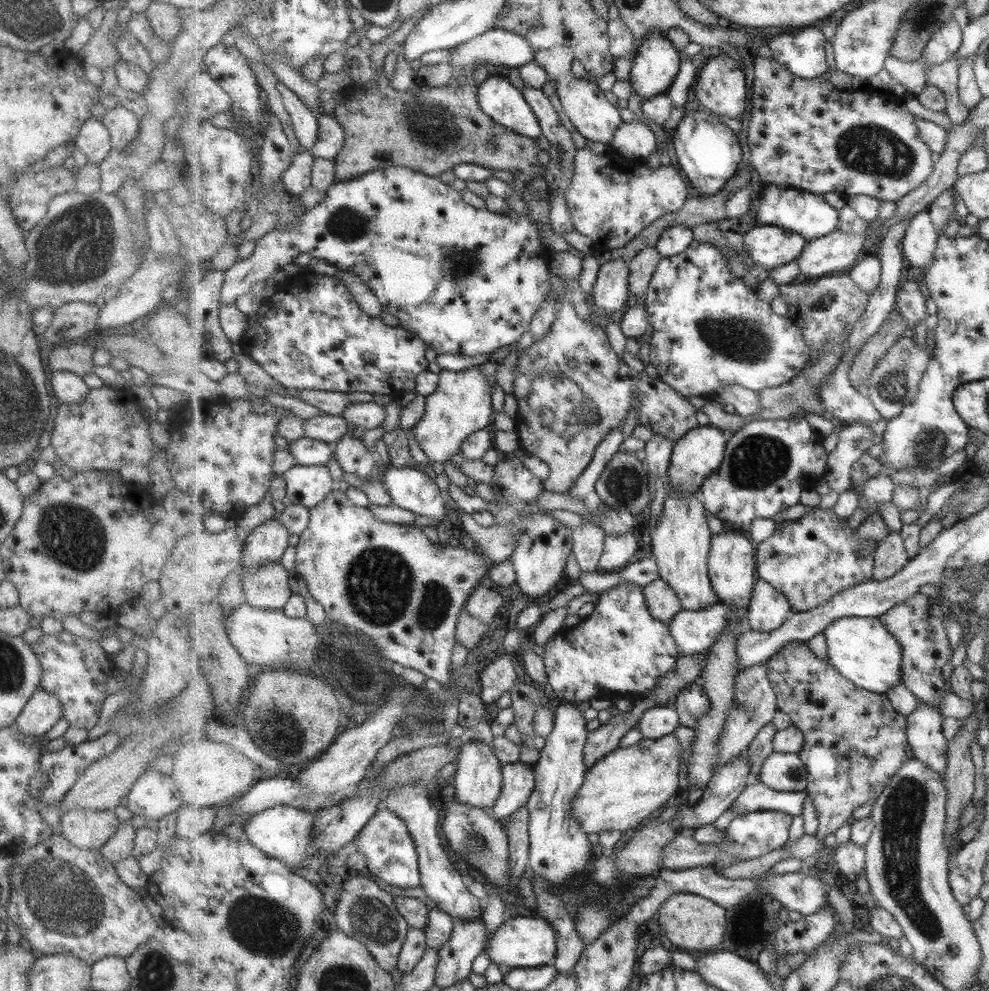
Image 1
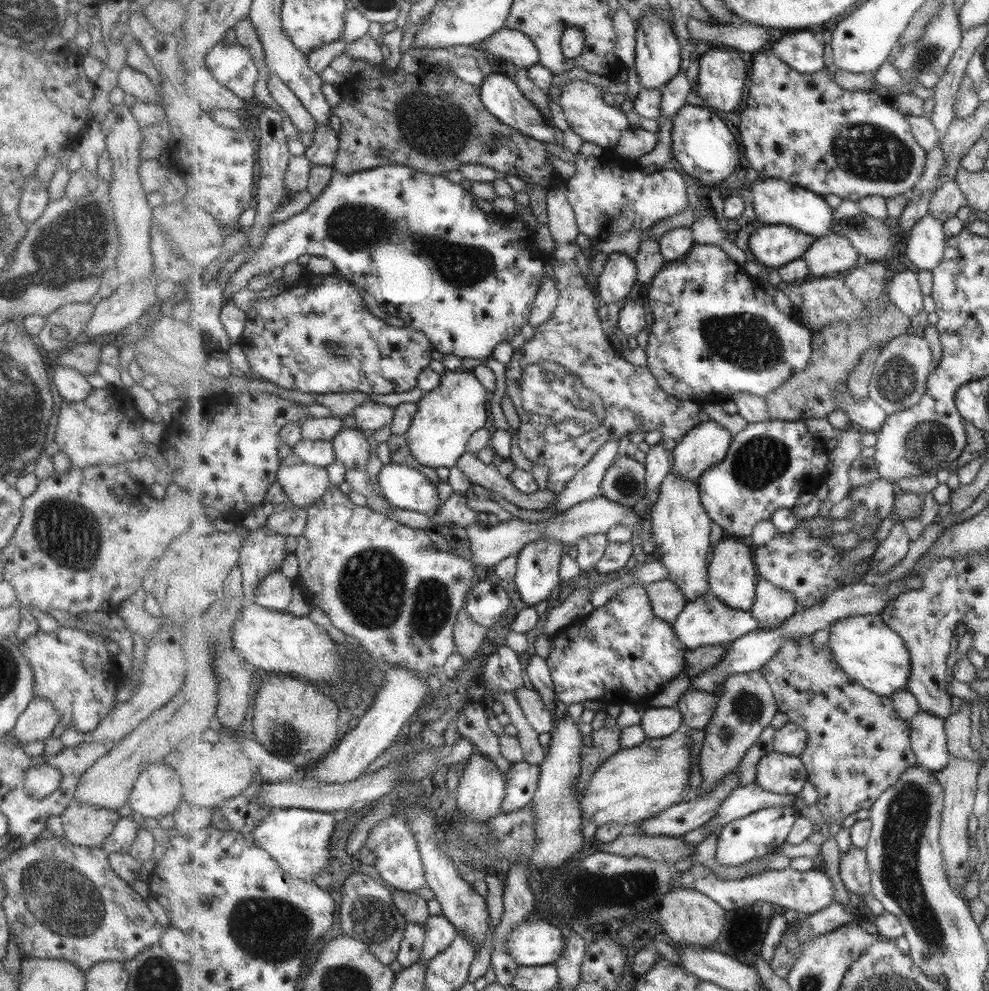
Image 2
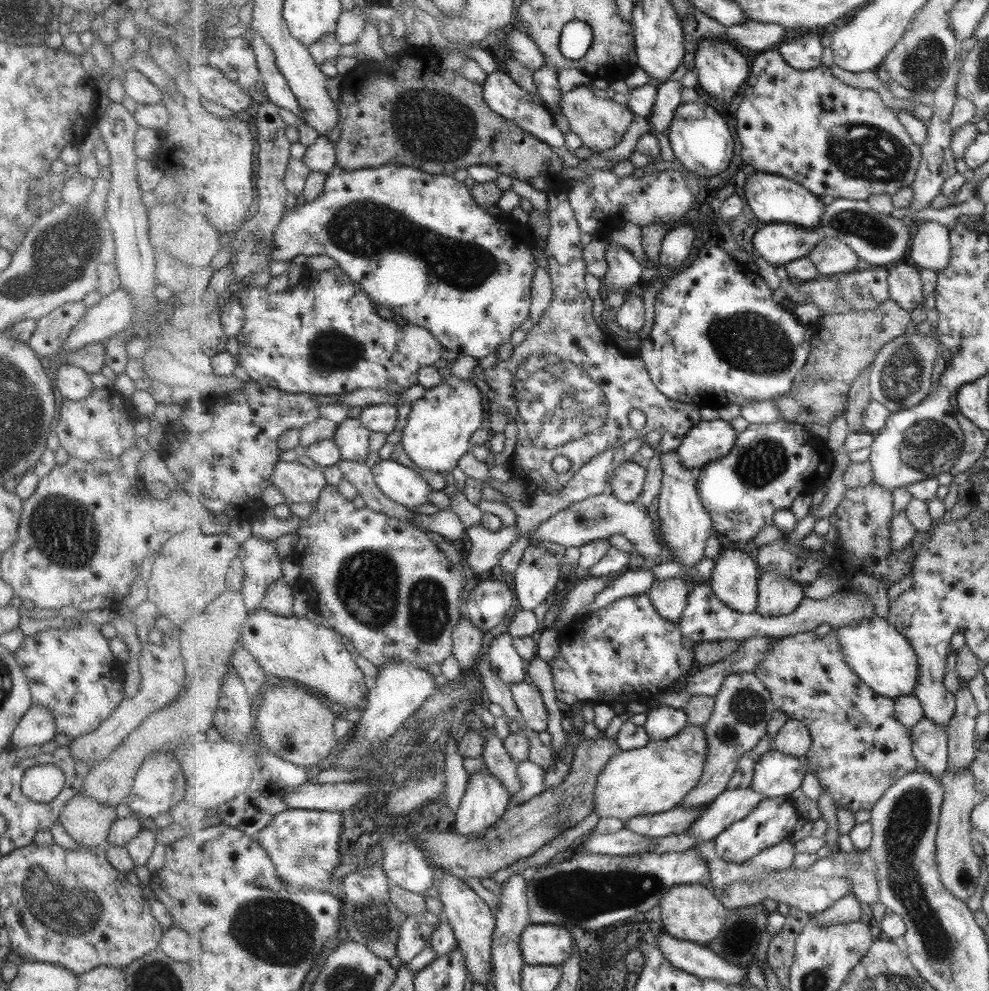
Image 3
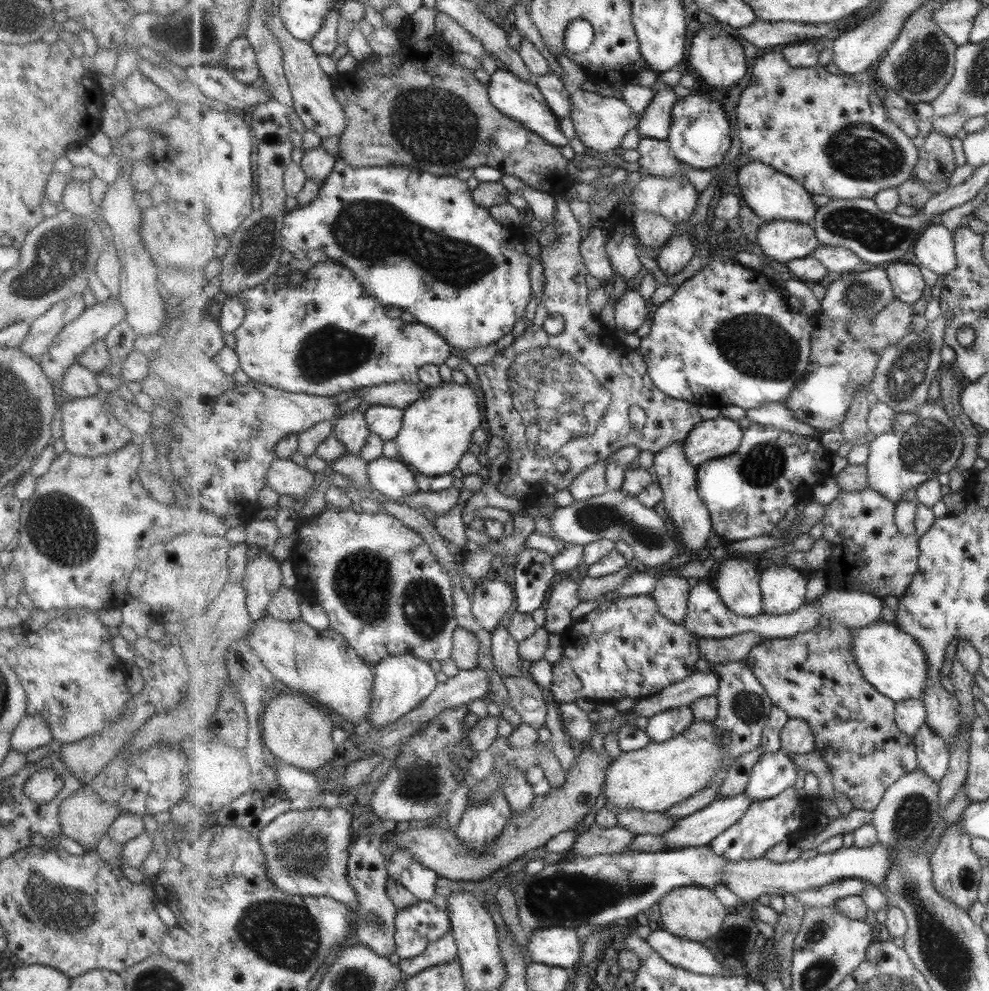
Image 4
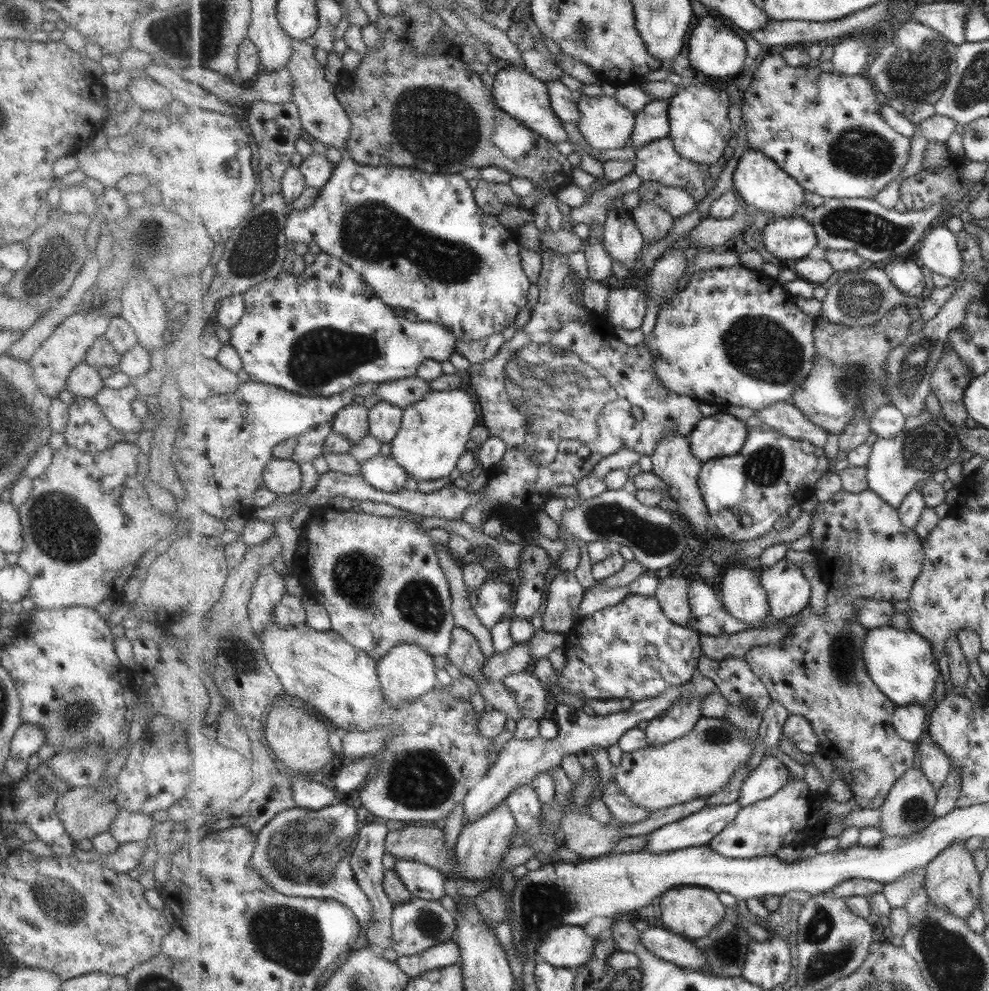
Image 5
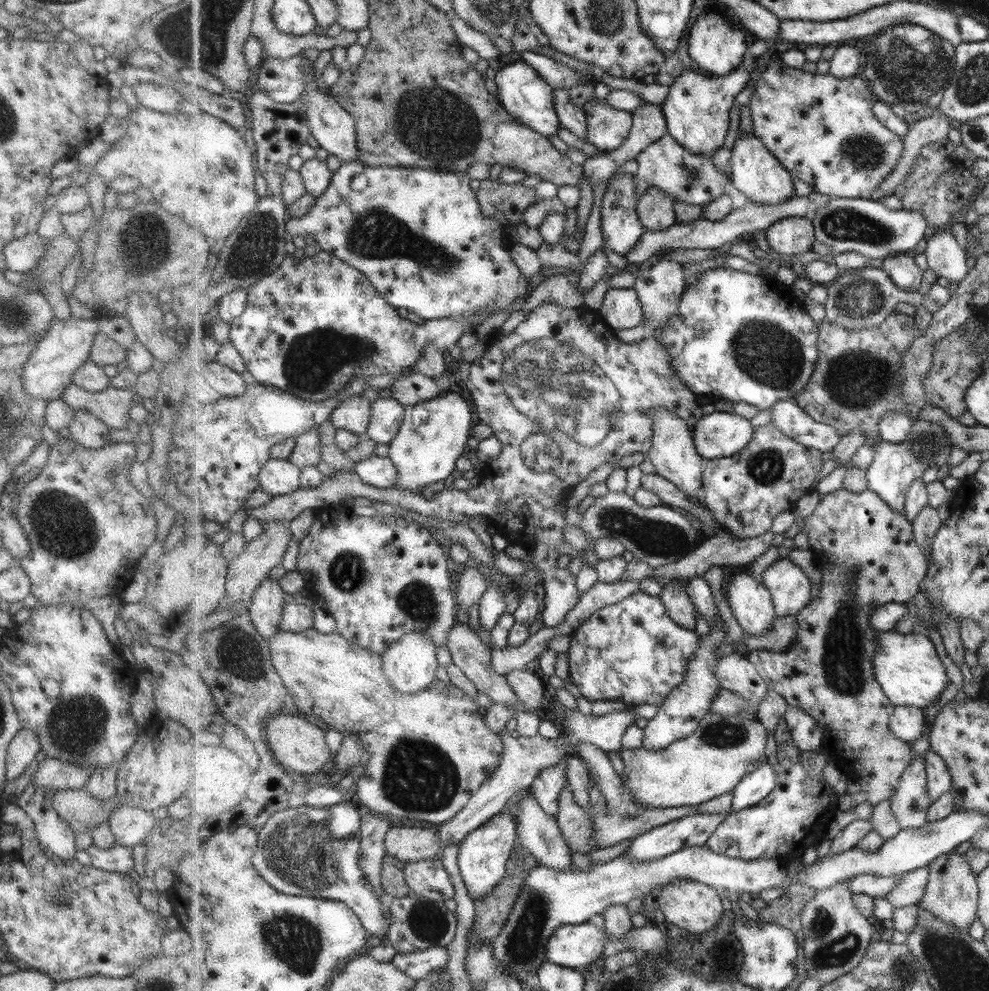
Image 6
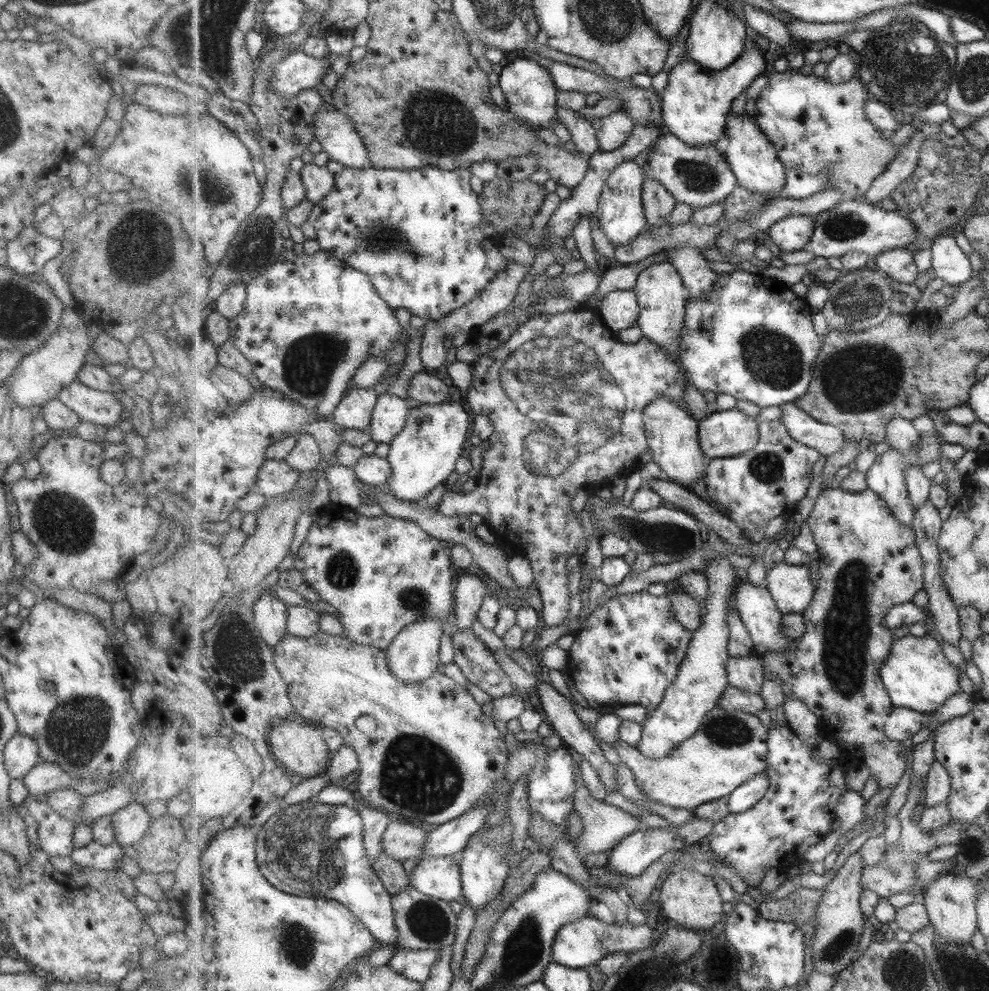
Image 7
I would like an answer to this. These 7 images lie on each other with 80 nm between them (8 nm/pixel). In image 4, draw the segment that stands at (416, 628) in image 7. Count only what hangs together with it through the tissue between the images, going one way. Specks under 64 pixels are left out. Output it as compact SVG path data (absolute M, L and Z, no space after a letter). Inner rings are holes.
M407 654L389 656L374 666L375 684L373 691L373 706L369 712L370 728L382 728L393 725L405 715L418 709L426 698L429 698L437 688L437 676L429 662L418 656Z

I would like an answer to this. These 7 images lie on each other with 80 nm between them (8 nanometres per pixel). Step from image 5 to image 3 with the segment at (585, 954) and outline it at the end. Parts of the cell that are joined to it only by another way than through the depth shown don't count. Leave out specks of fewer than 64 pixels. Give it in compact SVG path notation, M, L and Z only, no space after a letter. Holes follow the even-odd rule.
M528 925L520 936L524 963L561 966L574 953L575 940L571 931L557 925Z

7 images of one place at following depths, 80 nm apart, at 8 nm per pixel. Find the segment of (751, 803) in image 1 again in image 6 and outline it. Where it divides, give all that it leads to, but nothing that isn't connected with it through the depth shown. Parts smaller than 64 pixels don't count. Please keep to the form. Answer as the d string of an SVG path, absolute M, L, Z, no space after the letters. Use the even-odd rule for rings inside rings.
M733 808L727 813L713 814L705 813L687 815L685 818L675 820L657 826L639 836L639 838L632 839L633 844L629 847L629 851L625 853L625 858L631 858L633 862L645 862L649 859L660 859L663 857L675 854L675 852L682 850L682 848L692 848L706 846L707 841L718 831L719 826L728 819L728 816L735 810Z

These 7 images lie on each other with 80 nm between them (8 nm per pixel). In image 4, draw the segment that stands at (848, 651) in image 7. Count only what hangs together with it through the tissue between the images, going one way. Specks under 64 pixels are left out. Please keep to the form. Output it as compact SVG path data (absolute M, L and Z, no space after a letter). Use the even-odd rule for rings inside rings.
M871 486L856 491L840 490L829 503L823 520L823 539L828 541L832 553L824 572L835 581L835 590L839 590L842 582L849 586L849 580L857 586L856 591L873 594L880 599L889 595L901 598L909 590L915 574L920 570L920 539L905 536L899 530L896 508L896 502ZM833 621L829 624L829 628L825 630L817 627L815 631L797 634L797 636L792 638L767 639L767 642L755 646L755 648L752 649L752 652L747 658L747 663L759 679L759 682L766 688L774 706L785 710L791 719L801 718L809 723L809 726L811 726L816 736L815 751L817 751L830 766L832 779L834 780L834 790L849 798L853 804L853 808L857 810L874 811L878 808L878 804L883 800L887 789L889 789L891 785L894 785L906 774L911 774L919 770L918 747L915 746L914 738L899 728L898 722L896 721L896 706L898 704L896 704L894 700L891 700L891 698L888 698L887 695L881 694L881 692L864 677L863 671L859 668L858 662L856 661L855 651L853 651L852 648L852 630L846 629L845 625L841 625L840 622Z

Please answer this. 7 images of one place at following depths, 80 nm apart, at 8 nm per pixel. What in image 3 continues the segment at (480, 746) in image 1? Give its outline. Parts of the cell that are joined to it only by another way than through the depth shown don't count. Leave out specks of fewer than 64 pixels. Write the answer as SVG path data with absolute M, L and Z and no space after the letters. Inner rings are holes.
M485 766L468 777L451 828L465 837L477 836L506 814L512 797L505 785Z

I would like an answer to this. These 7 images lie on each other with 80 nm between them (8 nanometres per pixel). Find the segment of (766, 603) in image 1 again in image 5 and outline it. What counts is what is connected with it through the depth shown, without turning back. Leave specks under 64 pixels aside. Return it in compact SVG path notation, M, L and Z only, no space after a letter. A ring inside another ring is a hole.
M785 559L760 573L763 588L769 595L771 617L776 620L789 618L809 609L811 584L801 568Z

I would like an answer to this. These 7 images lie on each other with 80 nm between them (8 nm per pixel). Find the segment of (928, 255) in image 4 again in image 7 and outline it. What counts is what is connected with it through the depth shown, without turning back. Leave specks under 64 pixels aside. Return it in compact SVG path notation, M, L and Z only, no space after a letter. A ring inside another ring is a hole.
M953 235L934 240L930 247L932 268L938 278L955 286L967 282L973 276L969 255L965 254Z

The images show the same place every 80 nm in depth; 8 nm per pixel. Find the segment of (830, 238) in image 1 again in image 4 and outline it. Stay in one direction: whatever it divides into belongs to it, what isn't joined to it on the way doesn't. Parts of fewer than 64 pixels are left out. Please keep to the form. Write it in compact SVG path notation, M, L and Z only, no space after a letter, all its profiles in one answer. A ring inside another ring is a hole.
M821 244L814 250L814 257L821 260L829 272L845 274L864 267L862 258L850 248Z

